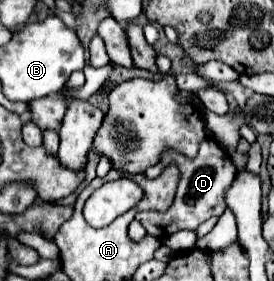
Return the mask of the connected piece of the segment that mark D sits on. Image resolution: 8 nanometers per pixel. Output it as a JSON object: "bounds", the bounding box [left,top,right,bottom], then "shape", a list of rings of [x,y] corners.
{"bounds":[136,139,236,239],"shape":[[[204,139],[200,143],[198,155],[194,159],[186,159],[186,155],[178,155],[178,151],[164,151],[159,162],[145,171],[146,177],[153,179],[160,175],[165,162],[176,163],[180,167],[182,177],[180,177],[180,185],[176,191],[176,199],[168,211],[164,211],[164,213],[144,211],[144,213],[136,215],[136,221],[140,221],[150,235],[154,235],[156,239],[162,239],[180,229],[196,229],[206,219],[210,219],[214,215],[220,217],[224,213],[226,203],[224,203],[222,195],[226,195],[226,187],[230,187],[230,183],[234,181],[236,169],[232,165],[230,155],[226,155],[226,151],[222,151],[222,147],[214,139]]]}

